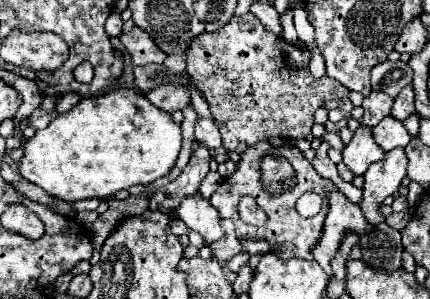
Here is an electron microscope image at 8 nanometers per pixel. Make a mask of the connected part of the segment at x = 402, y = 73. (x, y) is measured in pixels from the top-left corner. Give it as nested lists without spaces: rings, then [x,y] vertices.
[[[384,61],[372,69],[370,81],[374,91],[382,91],[390,97],[396,97],[402,87],[410,85],[412,69],[408,67],[408,63],[402,61]]]

